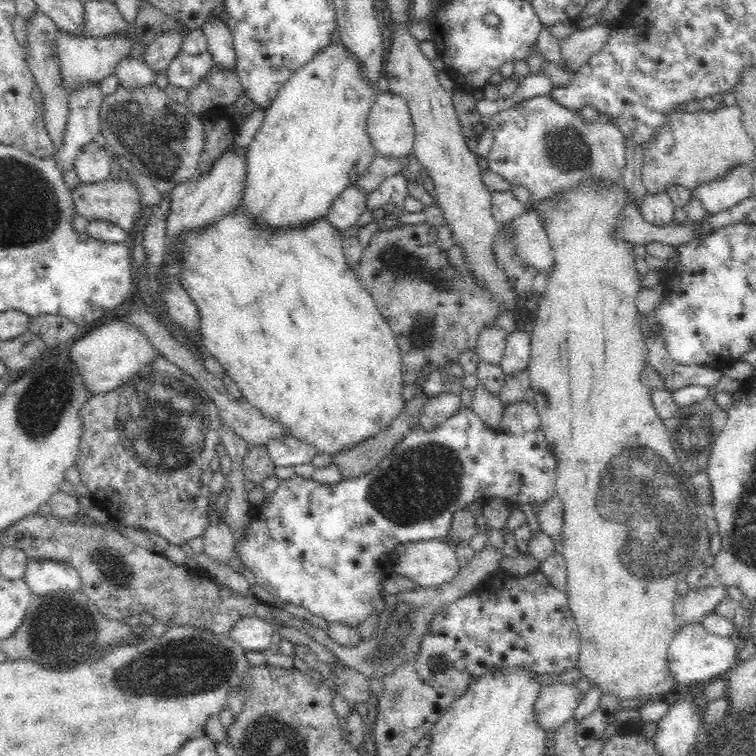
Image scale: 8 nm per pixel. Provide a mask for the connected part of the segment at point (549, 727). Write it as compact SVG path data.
M558 680L540 688L534 700L534 719L547 732L558 730L574 716L574 710L583 700L584 693L573 685Z

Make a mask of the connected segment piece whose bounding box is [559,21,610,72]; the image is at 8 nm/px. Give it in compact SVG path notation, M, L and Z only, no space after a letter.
M591 21L582 26L575 26L565 40L560 40L560 52L567 70L578 70L604 44L610 25Z

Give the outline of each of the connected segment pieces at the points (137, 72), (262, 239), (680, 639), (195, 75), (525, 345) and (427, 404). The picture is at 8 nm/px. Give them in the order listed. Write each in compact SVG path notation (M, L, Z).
M126 54L116 66L113 74L118 79L119 87L130 91L142 90L155 85L157 73L140 59L131 58Z
M237 212L224 217L212 229L206 229L198 237L192 237L183 246L183 282L182 286L198 305L200 311L200 329L202 340L199 342L203 351L222 365L227 376L239 387L240 394L248 404L260 410L268 420L276 422L280 428L305 446L312 446L318 454L336 456L338 453L348 452L356 446L370 442L378 433L386 433L391 424L403 413L408 400L402 398L404 383L403 356L400 353L392 328L386 323L383 315L376 307L373 296L366 290L357 278L357 274L348 267L344 253L342 253L342 237L326 219L316 221L307 228L279 230L279 233L264 233L260 229L252 229L248 219Z
M702 623L684 625L672 634L666 652L668 674L677 684L677 690L695 688L713 678L722 677L736 664L736 645L733 639L708 632Z
M180 50L170 61L164 75L168 79L168 84L174 84L174 86L189 91L202 82L202 78L210 72L210 68L214 65L215 62L209 50L196 55L186 54Z
M516 329L507 334L507 346L499 365L508 377L527 369L532 338L528 332Z
M454 393L425 394L419 422L433 428L460 408L460 395Z

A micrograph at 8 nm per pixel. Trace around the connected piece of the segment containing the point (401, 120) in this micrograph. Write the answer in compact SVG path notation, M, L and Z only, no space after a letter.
M390 91L382 92L370 105L366 130L377 154L390 159L410 155L415 130L404 98Z

